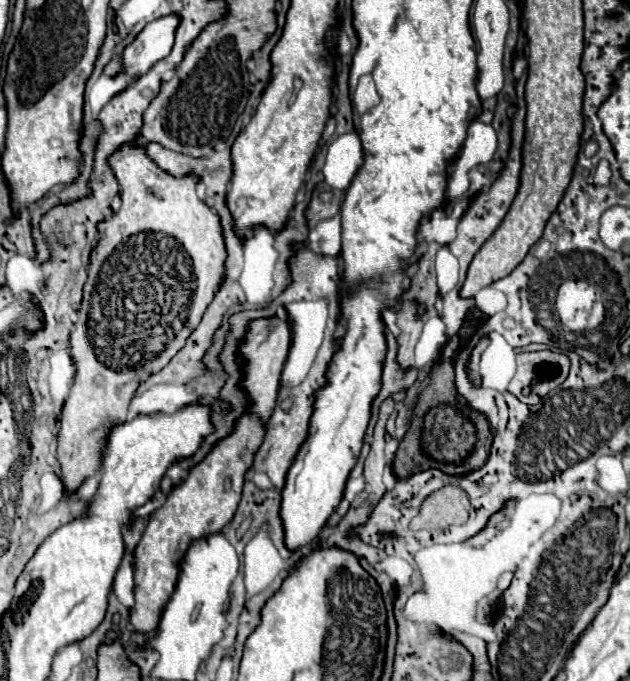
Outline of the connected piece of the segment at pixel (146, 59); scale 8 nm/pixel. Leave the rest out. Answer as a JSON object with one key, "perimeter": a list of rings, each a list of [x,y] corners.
{"perimeter":[[[168,15],[148,23],[136,39],[122,51],[122,71],[132,79],[144,75],[154,63],[164,59],[174,43],[174,29],[178,27],[178,17]]]}

